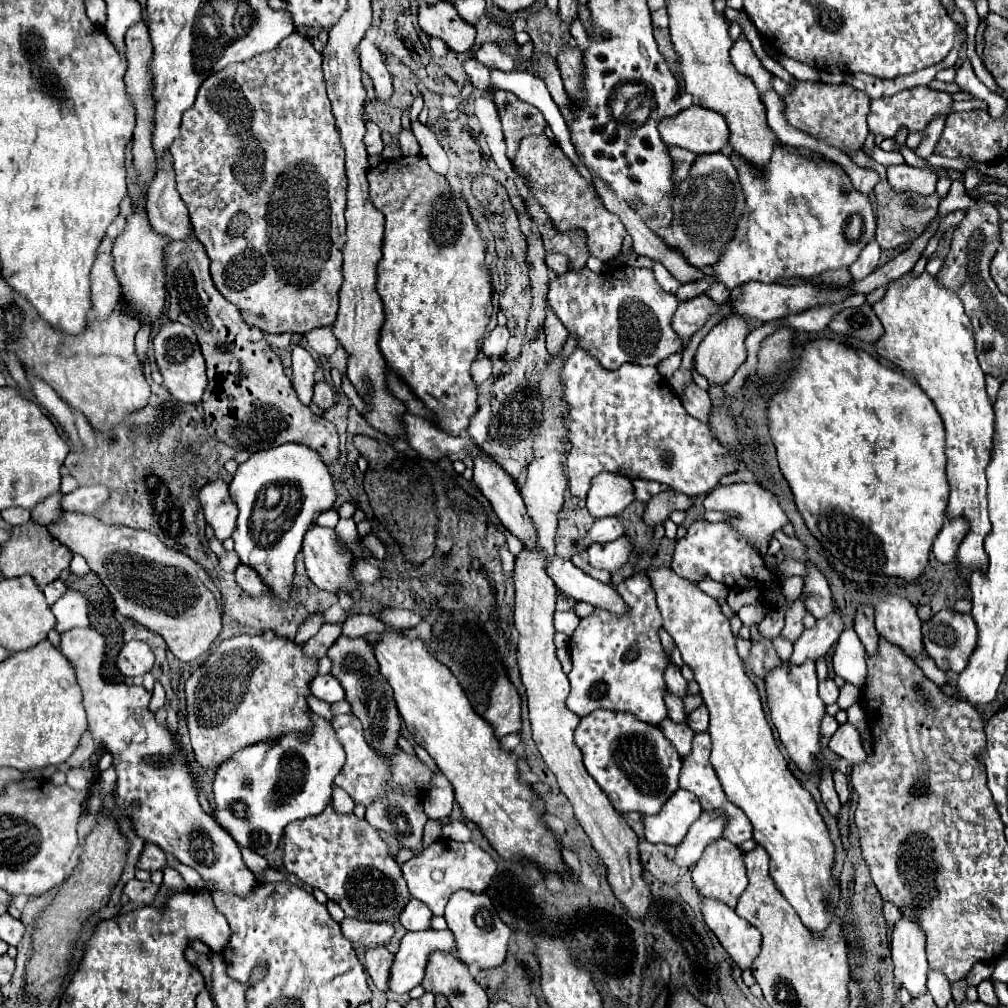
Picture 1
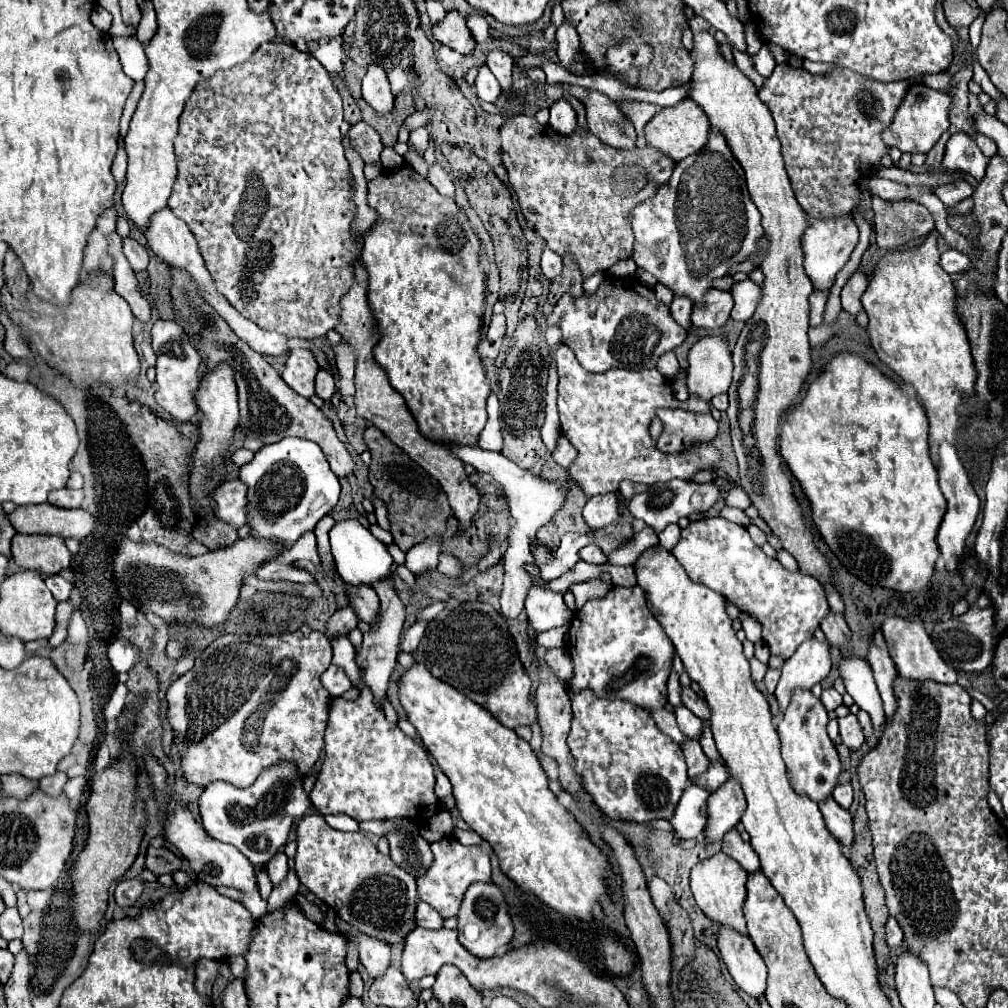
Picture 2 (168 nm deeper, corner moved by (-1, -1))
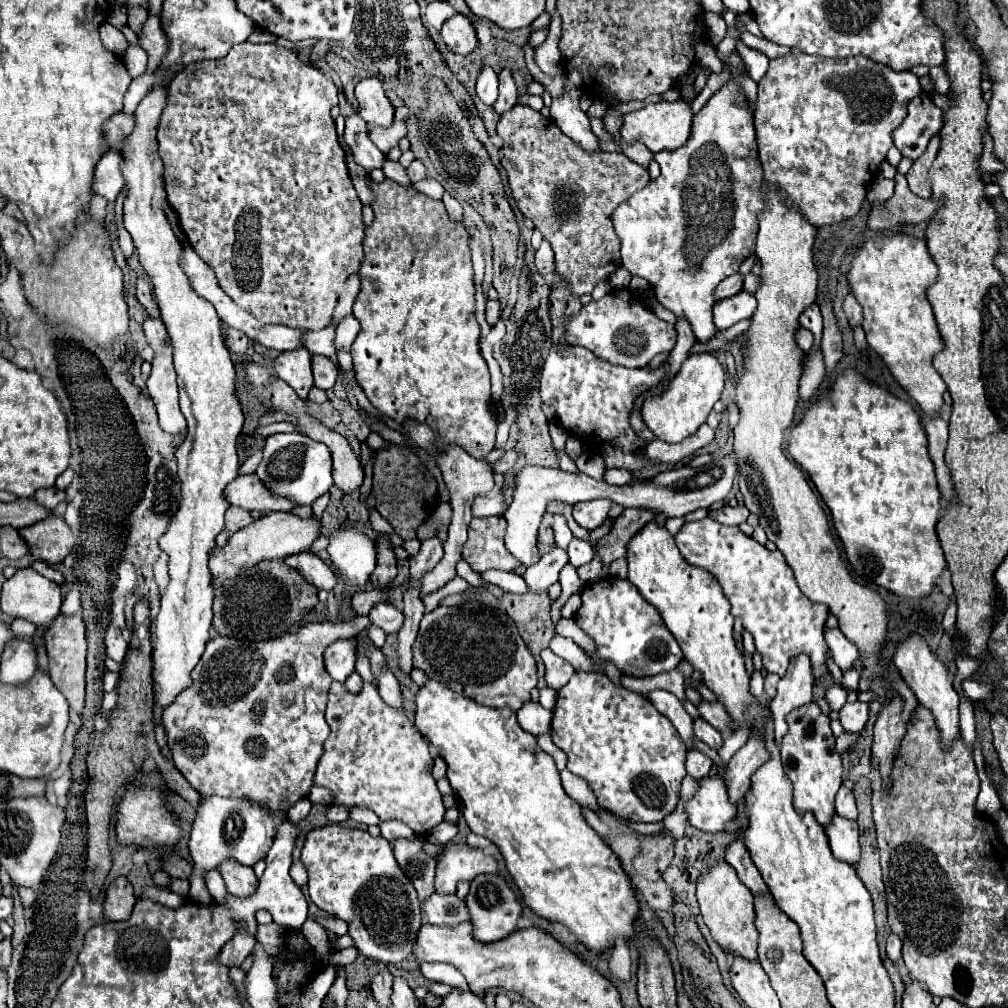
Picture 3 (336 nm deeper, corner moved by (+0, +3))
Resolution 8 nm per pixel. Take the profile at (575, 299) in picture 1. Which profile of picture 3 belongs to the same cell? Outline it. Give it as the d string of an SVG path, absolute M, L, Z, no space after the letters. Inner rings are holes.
M614 289L602 299L590 301L578 315L566 321L564 329L568 345L580 345L598 359L624 367L644 367L654 355L672 351L676 345L674 325L658 319L630 289Z

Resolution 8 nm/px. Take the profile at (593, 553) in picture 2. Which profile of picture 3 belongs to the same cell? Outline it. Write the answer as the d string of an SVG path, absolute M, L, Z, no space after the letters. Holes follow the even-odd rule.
M576 537L570 541L570 545L568 545L566 551L568 551L570 563L572 563L574 567L586 565L586 563L590 563L592 557L594 557L594 549L590 547L590 543L586 543L586 541L582 541L582 539L576 539Z

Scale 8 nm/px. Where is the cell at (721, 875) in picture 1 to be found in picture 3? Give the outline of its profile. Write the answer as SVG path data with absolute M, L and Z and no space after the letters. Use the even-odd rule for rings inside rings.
M720 861L712 865L708 871L702 871L696 881L696 897L700 903L700 911L704 917L704 923L708 925L712 937L716 943L728 951L734 951L746 959L758 959L756 947L758 947L758 931L754 927L754 895L736 879L736 871L728 867L728 863Z

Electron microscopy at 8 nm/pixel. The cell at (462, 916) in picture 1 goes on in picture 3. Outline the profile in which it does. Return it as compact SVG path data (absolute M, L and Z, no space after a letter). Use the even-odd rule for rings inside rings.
M478 875L470 883L470 893L466 897L470 923L474 925L472 937L480 943L496 943L504 937L508 937L516 929L516 921L522 913L522 907L514 895L514 891L506 885L506 881L500 875Z

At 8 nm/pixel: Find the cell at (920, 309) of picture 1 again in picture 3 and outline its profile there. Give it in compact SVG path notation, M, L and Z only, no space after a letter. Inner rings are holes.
M908 235L870 239L854 257L848 273L852 293L864 309L862 327L868 345L884 359L900 387L908 391L928 417L938 417L944 405L944 381L932 365L934 355L944 351L944 341L932 305L926 299L926 291L936 283L936 277L938 265L926 241Z

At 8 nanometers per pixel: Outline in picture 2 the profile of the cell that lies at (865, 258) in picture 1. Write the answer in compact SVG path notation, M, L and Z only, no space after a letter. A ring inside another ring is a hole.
M855 271L841 291L841 305L847 313L857 315L863 309L859 299L865 293L865 289L867 289L867 277L861 271Z

